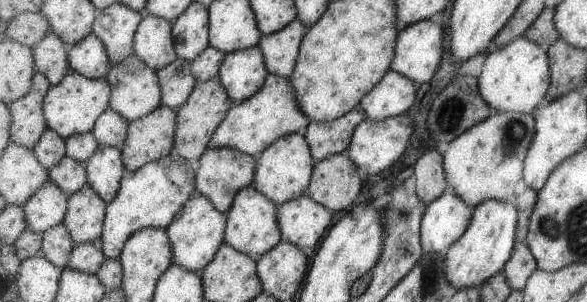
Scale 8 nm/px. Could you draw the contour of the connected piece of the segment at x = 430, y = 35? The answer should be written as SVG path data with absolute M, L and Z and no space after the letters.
M436 19L422 20L402 28L391 69L416 83L432 81L446 53L446 31Z

